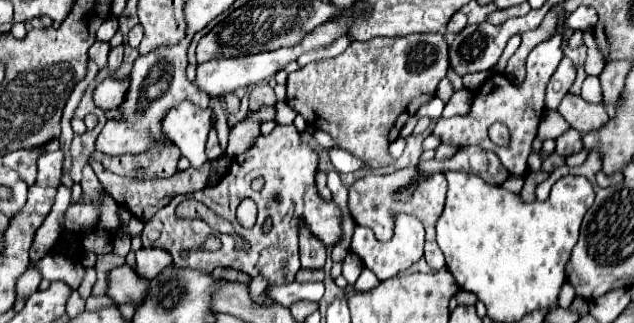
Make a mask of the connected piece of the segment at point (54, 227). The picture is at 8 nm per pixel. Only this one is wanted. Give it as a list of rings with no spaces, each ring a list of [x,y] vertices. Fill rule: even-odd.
[[[61,185],[59,191],[57,191],[57,199],[55,199],[51,213],[47,215],[43,225],[37,229],[37,235],[35,235],[35,241],[33,241],[33,247],[31,247],[31,261],[33,263],[43,259],[53,249],[53,245],[59,241],[59,237],[65,229],[61,219],[63,219],[67,207],[69,207],[69,199],[71,199],[71,191],[65,185]]]

